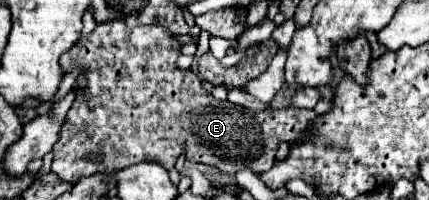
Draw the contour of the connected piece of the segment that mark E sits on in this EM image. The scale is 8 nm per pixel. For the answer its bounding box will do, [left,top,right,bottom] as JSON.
[52,22,316,184]

